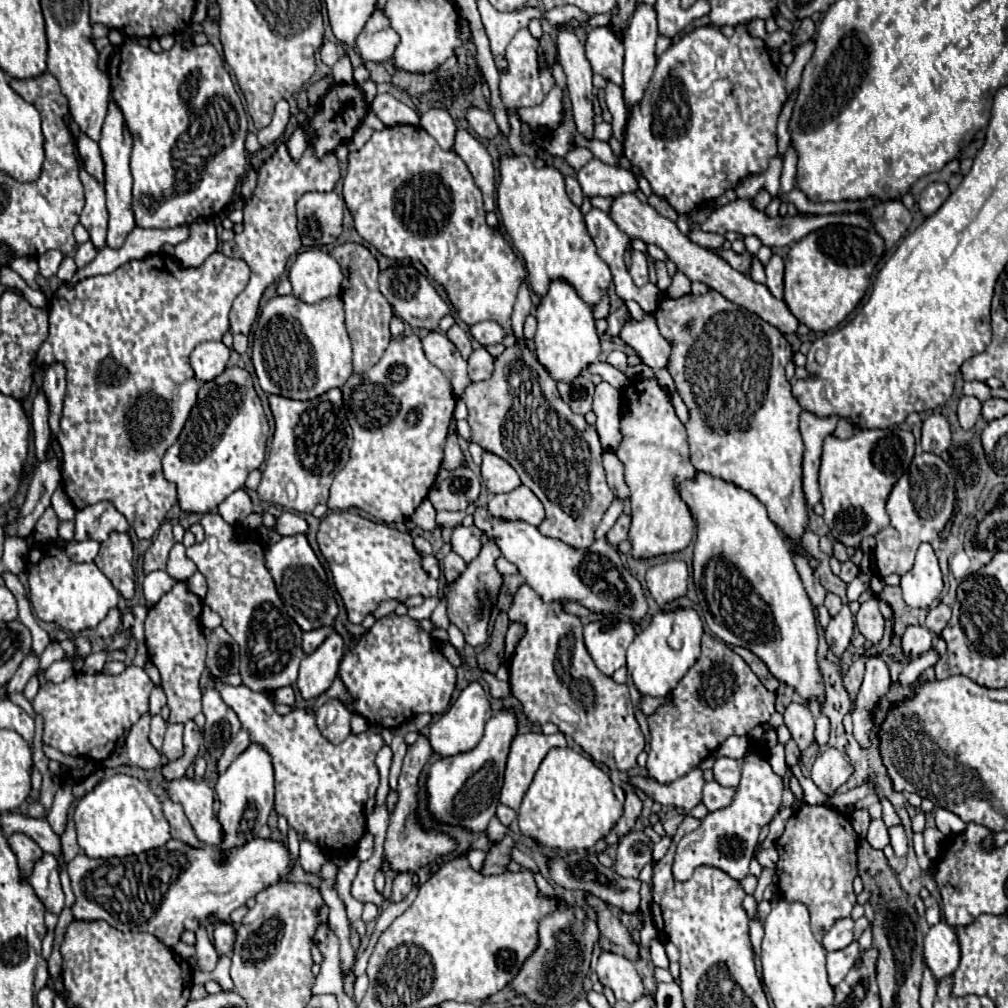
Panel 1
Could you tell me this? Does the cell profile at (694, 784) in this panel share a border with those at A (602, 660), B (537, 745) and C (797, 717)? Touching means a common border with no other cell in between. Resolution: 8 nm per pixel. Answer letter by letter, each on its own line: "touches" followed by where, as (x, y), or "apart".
A: apart
B: apart
C: apart

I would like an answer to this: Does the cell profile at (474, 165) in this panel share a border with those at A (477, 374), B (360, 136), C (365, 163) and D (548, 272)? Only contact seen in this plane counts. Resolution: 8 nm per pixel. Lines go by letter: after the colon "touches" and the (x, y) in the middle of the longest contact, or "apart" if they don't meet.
A: apart
B: apart
C: touches (472, 178)
D: touches (495, 199)

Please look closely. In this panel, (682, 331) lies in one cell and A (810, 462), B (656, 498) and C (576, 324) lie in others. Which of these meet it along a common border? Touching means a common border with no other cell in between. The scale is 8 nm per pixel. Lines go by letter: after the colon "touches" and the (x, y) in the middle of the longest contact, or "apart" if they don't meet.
A: touches (802, 460)
B: touches (688, 446)
C: apart

